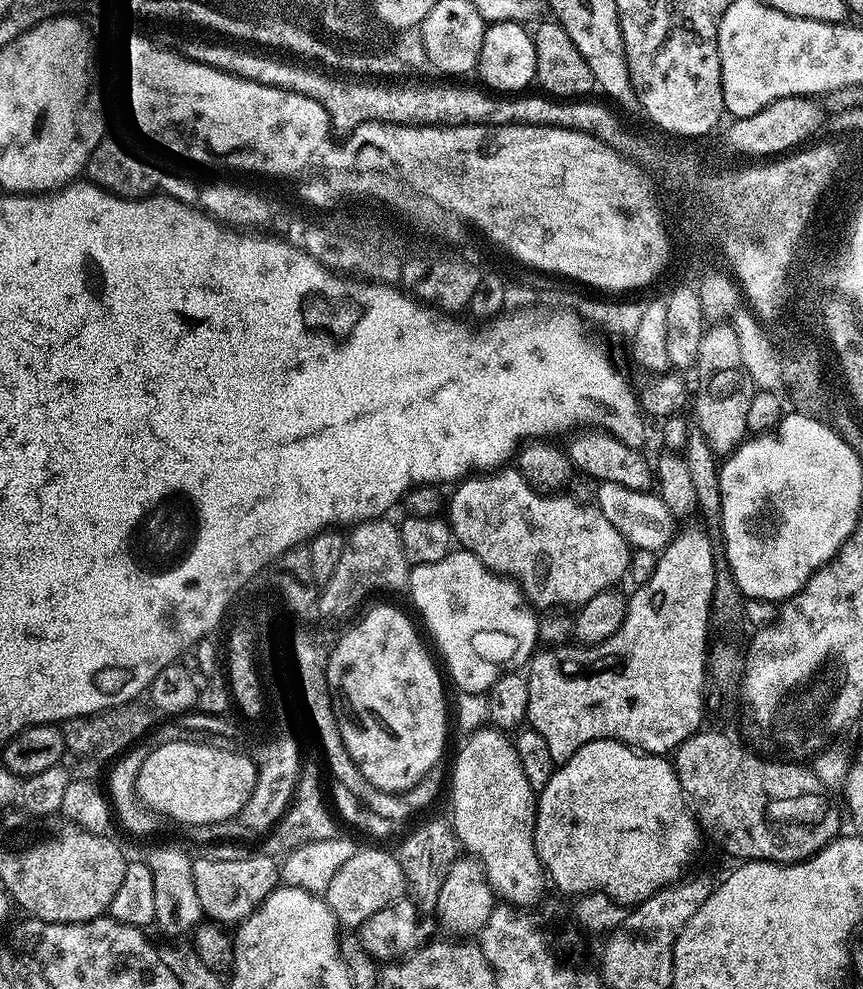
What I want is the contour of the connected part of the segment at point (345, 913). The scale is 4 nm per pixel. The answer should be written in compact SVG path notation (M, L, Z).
M361 847L354 854L354 858L350 858L350 862L346 862L342 870L338 870L338 874L330 882L326 899L328 908L336 915L337 921L343 927L345 924L345 929L356 930L366 922L366 918L378 914L378 910L401 899L405 892L406 879L397 857L380 848Z

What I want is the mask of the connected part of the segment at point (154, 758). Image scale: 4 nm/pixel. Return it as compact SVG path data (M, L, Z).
M171 742L167 743L166 746L161 746L154 750L153 753L149 754L146 758L146 762L142 765L142 770L138 773L137 780L137 792L141 800L148 805L149 808L153 808L158 812L161 812L163 816L177 820L180 826L187 826L196 823L218 823L223 820L231 820L233 818L239 817L243 813L244 807L247 804L247 800L251 796L251 792L254 790L256 782L257 767L251 755L246 754L243 756L242 753L233 750L232 748L228 750L214 749L211 746L206 745L195 745L194 742Z

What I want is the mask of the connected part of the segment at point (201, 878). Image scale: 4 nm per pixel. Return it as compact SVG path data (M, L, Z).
M263 854L236 856L233 860L215 860L212 856L197 855L192 862L192 873L201 913L209 921L225 926L239 925L278 887L277 861Z

